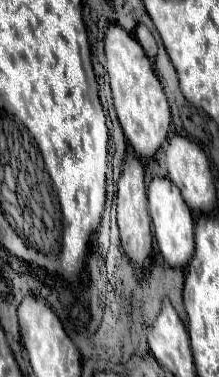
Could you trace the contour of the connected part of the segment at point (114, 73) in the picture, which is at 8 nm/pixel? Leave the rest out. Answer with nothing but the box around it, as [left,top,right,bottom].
[105,23,171,157]

